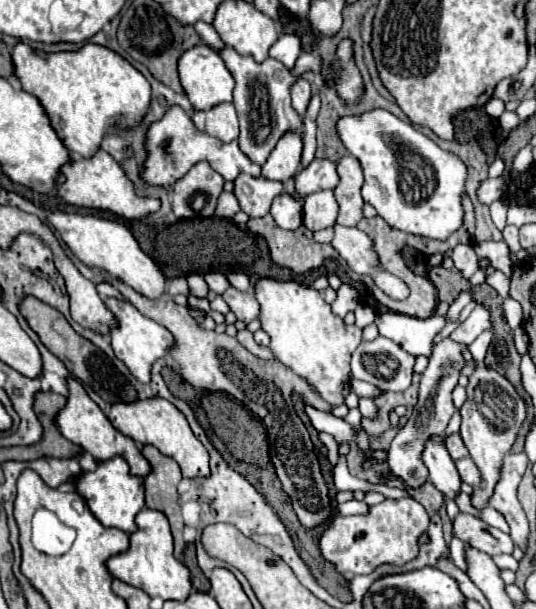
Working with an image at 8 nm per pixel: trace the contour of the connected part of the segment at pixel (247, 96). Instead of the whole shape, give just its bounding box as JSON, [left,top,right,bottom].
[220,46,304,164]

